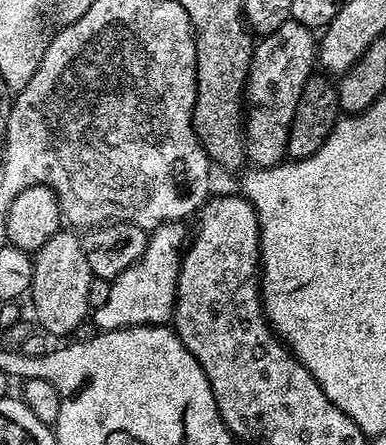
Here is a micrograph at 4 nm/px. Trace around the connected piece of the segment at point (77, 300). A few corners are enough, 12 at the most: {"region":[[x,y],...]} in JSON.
{"region":[[55,232],[35,252],[34,320],[52,338],[90,316],[81,237]]}

